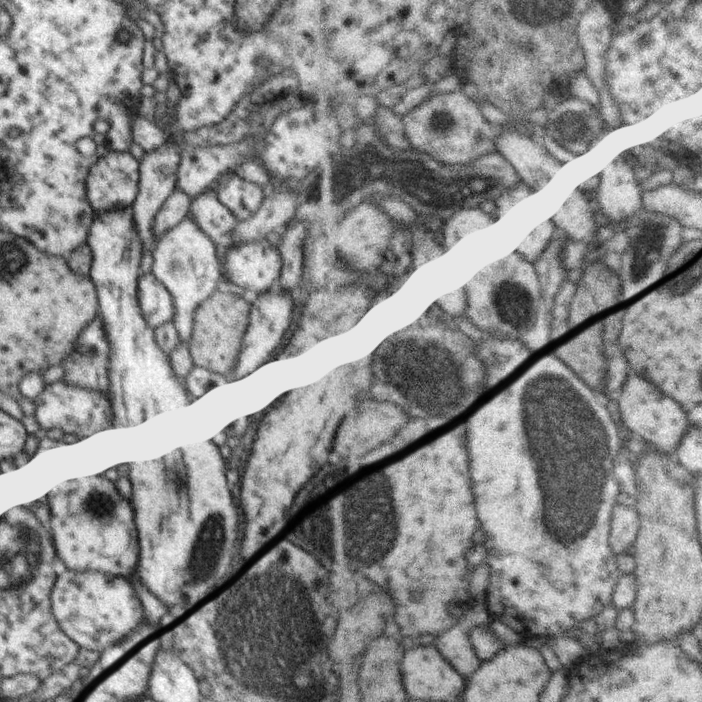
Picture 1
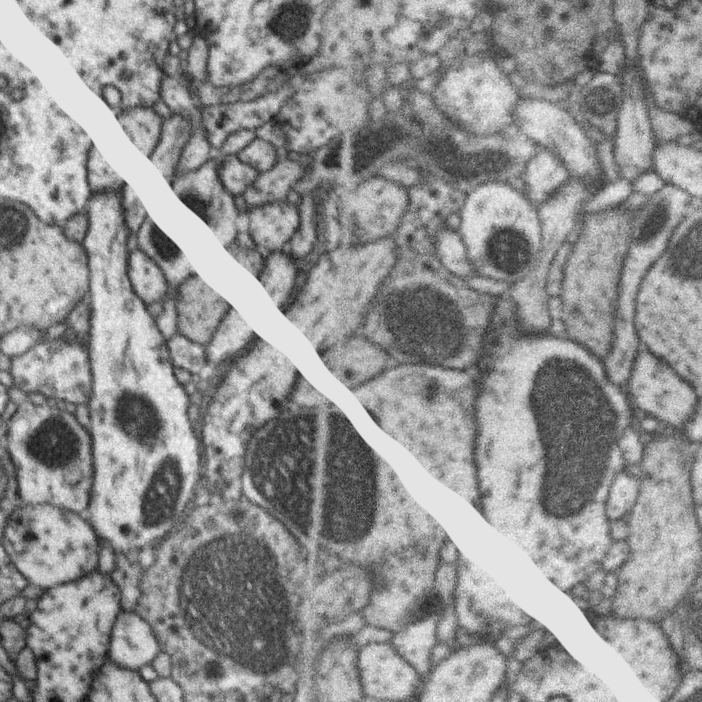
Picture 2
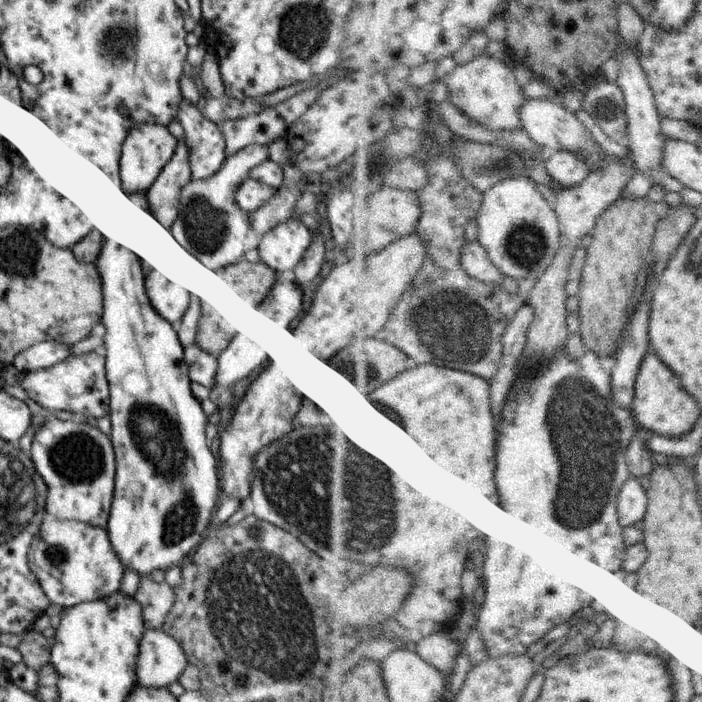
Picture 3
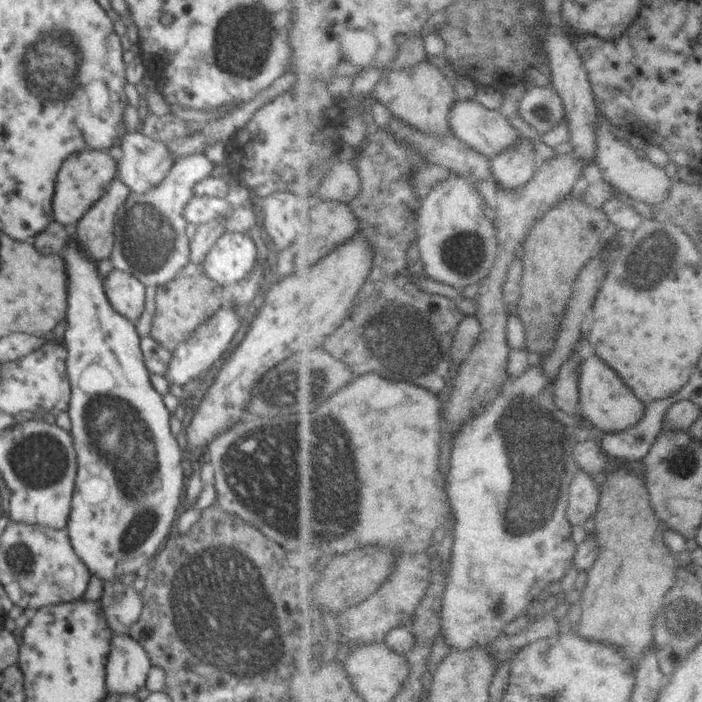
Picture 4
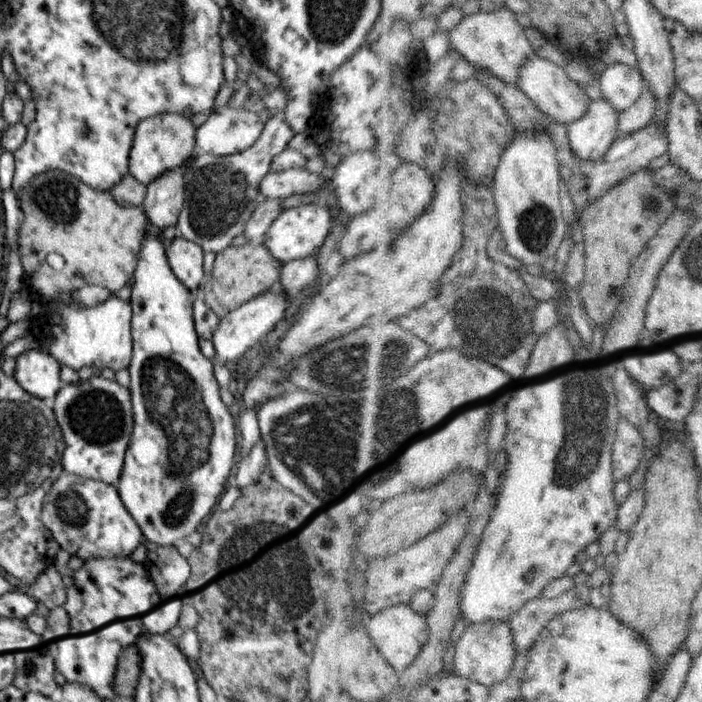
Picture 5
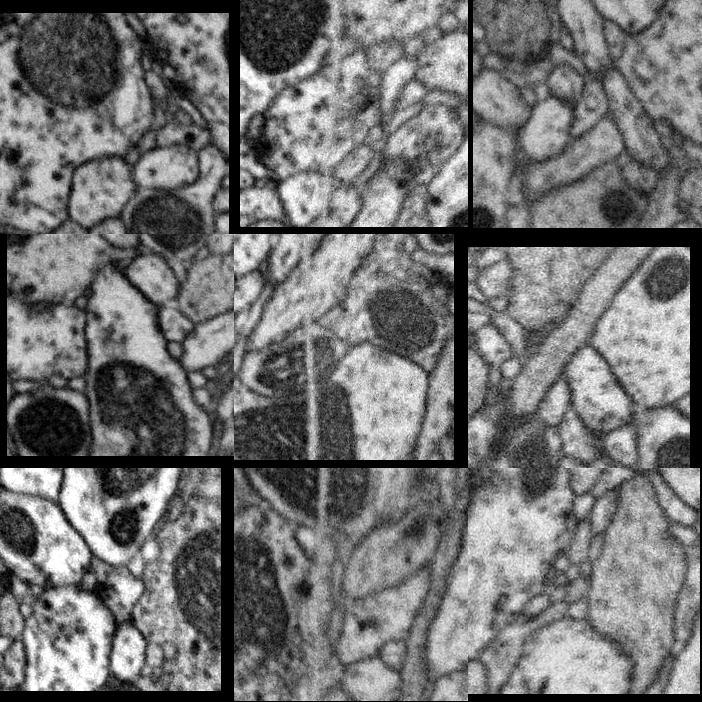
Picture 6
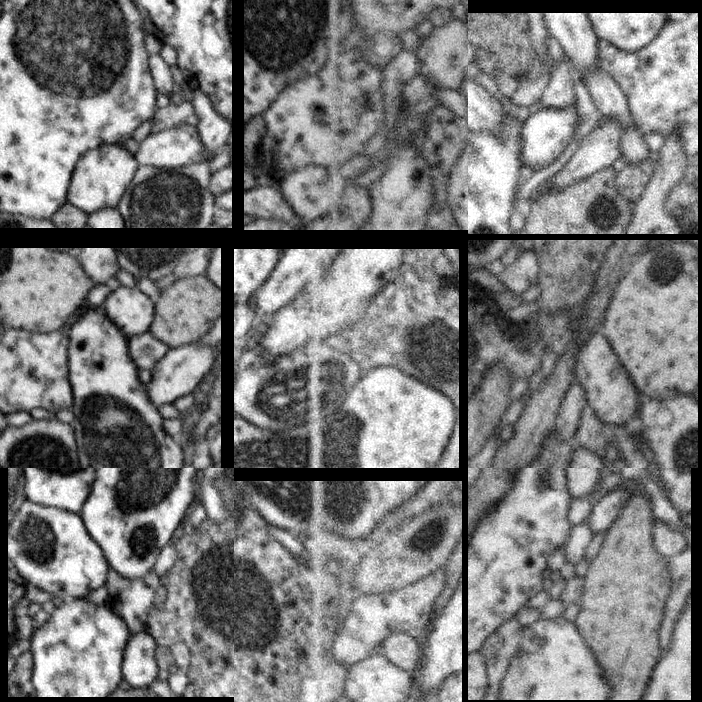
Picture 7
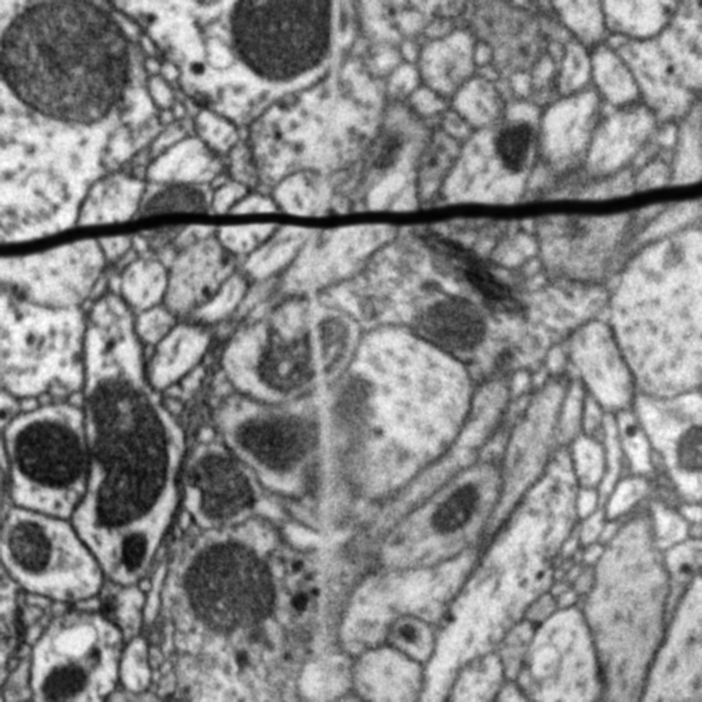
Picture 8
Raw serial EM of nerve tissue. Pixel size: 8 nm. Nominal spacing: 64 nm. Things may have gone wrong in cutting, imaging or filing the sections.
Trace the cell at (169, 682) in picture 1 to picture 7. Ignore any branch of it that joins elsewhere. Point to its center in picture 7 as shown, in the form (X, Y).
(140, 668)

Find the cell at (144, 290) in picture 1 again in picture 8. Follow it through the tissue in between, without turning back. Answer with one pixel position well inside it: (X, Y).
(143, 284)

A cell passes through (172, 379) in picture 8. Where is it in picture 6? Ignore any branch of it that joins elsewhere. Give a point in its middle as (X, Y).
(213, 340)

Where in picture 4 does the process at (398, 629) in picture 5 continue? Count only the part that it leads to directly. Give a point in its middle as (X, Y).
(379, 673)

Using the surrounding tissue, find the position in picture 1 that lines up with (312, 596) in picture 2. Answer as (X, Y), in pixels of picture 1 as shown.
(345, 618)

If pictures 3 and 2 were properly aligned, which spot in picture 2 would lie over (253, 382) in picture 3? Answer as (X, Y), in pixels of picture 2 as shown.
(234, 365)

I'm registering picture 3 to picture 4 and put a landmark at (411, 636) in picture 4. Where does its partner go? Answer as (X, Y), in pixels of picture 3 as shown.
(440, 648)

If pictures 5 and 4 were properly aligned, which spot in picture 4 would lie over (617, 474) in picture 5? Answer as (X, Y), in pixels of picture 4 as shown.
(571, 514)

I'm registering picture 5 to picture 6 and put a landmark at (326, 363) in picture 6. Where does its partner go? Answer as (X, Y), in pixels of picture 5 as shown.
(396, 364)

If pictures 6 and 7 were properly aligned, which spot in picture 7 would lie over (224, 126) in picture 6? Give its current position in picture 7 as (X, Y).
(225, 103)

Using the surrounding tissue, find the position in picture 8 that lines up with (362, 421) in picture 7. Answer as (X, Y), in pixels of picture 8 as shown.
(373, 383)

